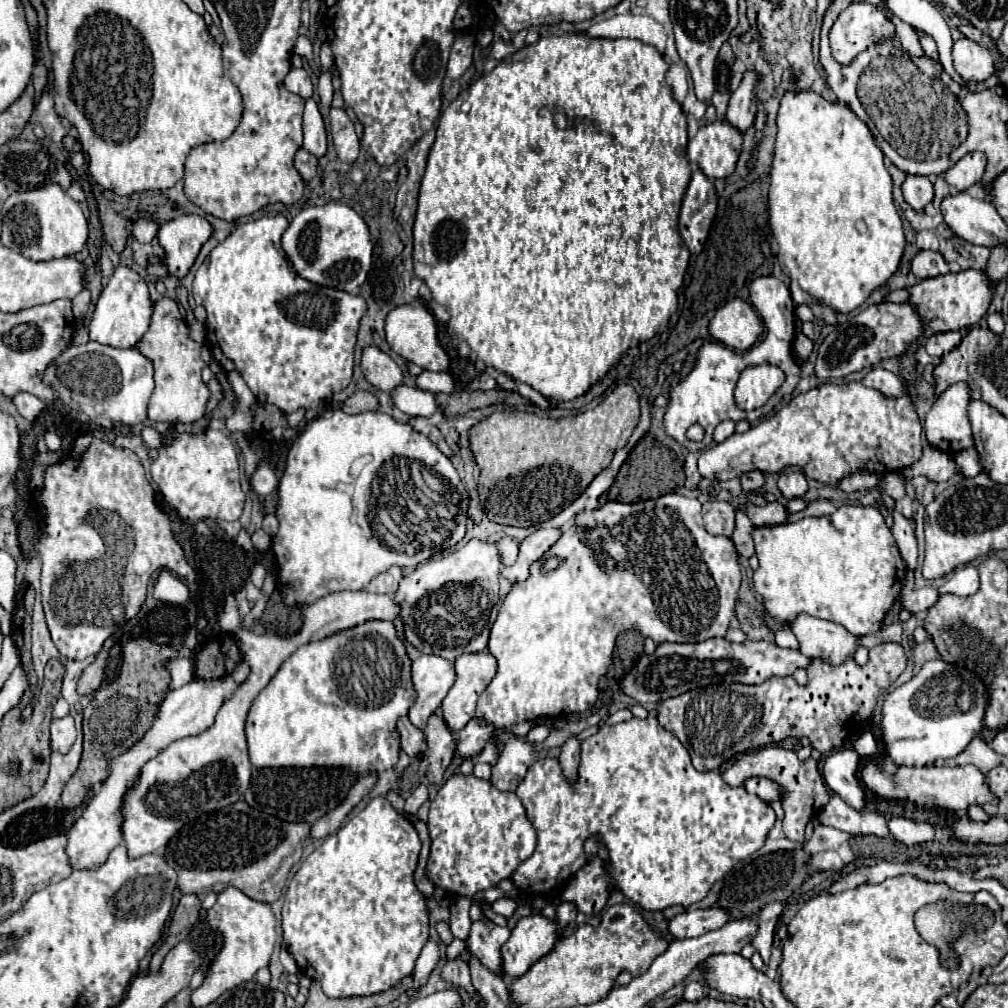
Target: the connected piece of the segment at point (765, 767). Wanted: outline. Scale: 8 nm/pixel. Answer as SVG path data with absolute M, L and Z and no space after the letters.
M766 746L760 748L756 752L748 752L744 754L740 760L736 760L730 768L726 768L722 772L722 778L730 784L730 786L744 786L744 780L750 776L764 776L770 780L776 780L778 784L782 784L782 788L786 790L782 806L784 806L784 834L786 838L794 840L794 842L802 842L804 840L804 828L808 824L808 820L812 818L812 814L816 814L820 808L824 808L824 804L830 798L830 792L824 786L822 774L818 770L818 760L808 758L806 762L798 760L794 750L786 750L780 746Z

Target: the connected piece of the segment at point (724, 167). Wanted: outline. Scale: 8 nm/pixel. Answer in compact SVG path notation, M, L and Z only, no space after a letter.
M728 122L700 126L698 134L688 140L686 158L710 178L726 178L734 172L742 152L742 134Z

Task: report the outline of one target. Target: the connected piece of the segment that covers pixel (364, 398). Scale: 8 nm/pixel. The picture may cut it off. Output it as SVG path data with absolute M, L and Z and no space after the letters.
M358 390L354 394L350 394L342 406L342 410L346 414L362 414L362 412L370 412L370 410L378 410L378 398L370 392Z

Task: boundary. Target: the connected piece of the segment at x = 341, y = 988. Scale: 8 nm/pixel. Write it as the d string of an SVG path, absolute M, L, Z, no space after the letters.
M372 798L362 812L350 818L338 832L330 834L290 880L282 908L284 944L300 972L320 982L326 996L348 998L378 994L414 972L416 958L428 942L426 900L412 880L418 854L420 838L414 826L386 798Z

